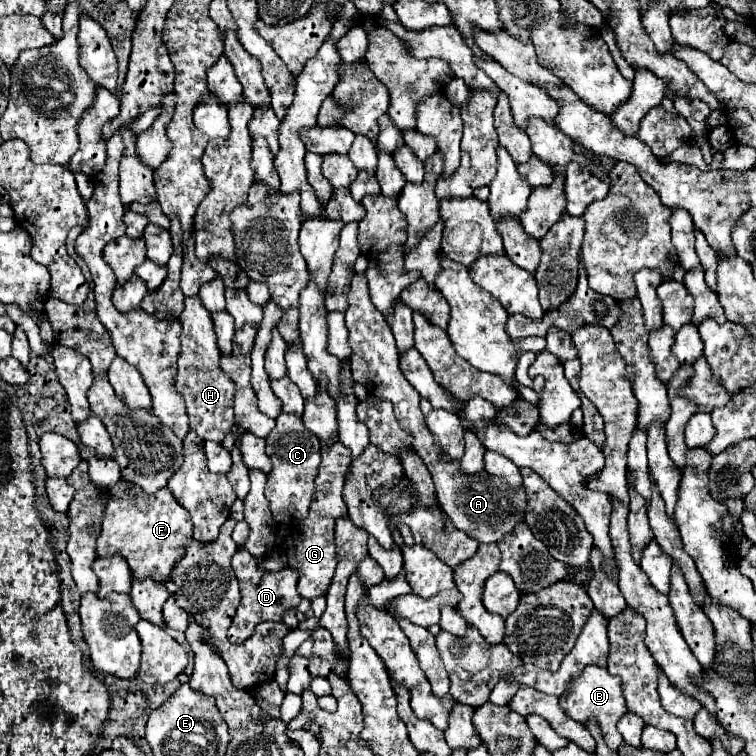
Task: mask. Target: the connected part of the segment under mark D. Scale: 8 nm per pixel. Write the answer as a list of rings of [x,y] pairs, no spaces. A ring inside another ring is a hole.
[[[239,548],[233,556],[233,570],[241,588],[241,604],[227,634],[231,644],[243,644],[247,638],[251,638],[259,622],[283,620],[283,612],[289,608],[296,608],[296,613],[305,613],[310,609],[311,601],[301,600],[301,596],[297,596],[297,572],[291,568],[283,568],[279,572],[259,572],[257,560],[245,552],[245,548]]]

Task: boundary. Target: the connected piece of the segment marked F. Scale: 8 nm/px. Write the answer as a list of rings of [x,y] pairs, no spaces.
[[[121,480],[109,492],[101,534],[97,538],[97,556],[123,556],[137,578],[163,582],[171,576],[173,564],[183,556],[185,540],[189,540],[191,534],[193,524],[189,512],[177,504],[167,488],[145,494],[141,488],[133,488],[133,484]]]

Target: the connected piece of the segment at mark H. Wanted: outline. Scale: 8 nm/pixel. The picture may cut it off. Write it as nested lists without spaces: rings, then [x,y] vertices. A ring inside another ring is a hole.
[[[189,296],[185,298],[185,310],[181,312],[179,322],[183,326],[183,332],[181,332],[181,352],[179,352],[179,362],[177,362],[179,372],[175,378],[175,388],[185,400],[191,430],[195,430],[201,440],[223,442],[223,438],[235,426],[233,422],[235,384],[219,366],[221,352],[215,342],[213,320],[209,312],[201,308],[201,300],[197,300],[197,296]]]

